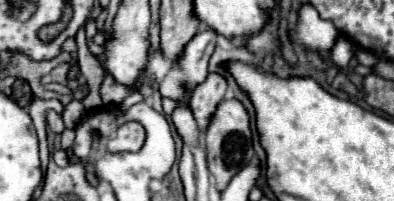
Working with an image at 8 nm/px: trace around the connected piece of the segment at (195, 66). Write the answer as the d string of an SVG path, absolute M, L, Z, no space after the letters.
M206 30L196 34L188 46L184 48L182 56L174 62L172 70L166 74L162 84L158 86L162 96L174 100L188 100L188 90L194 90L196 84L204 82L208 76L208 60L216 46L216 32Z

